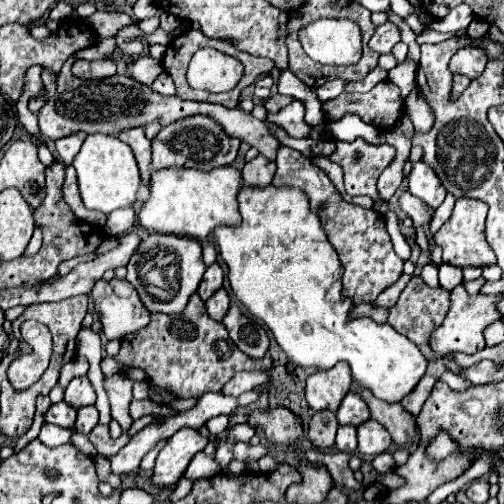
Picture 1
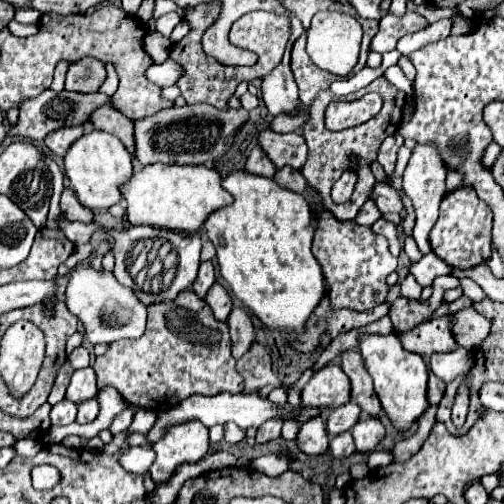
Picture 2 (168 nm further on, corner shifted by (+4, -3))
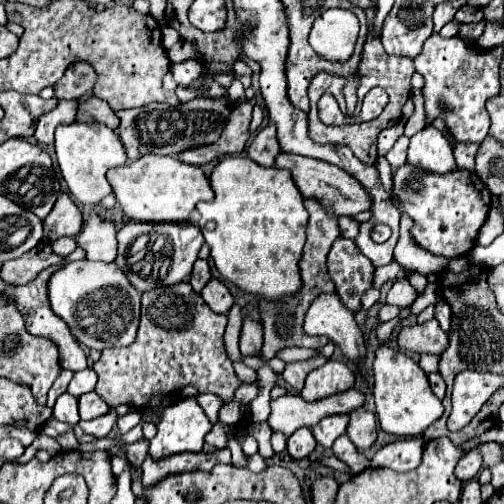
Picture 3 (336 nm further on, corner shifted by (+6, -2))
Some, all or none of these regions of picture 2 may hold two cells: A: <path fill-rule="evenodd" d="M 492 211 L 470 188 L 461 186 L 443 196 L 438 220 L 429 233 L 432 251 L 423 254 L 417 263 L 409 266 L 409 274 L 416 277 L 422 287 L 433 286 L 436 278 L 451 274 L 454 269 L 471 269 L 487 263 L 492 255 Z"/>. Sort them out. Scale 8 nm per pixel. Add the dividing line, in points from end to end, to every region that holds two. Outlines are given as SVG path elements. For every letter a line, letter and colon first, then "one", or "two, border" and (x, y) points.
A: two, border (432, 251), (442, 260), (452, 269)

